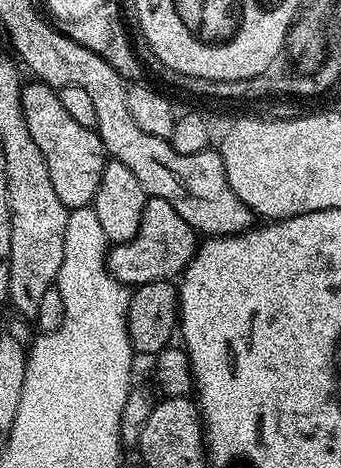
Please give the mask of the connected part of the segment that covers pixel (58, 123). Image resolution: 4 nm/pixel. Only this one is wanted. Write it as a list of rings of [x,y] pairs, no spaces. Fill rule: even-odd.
[[[27,82],[22,88],[22,108],[24,109],[24,121],[28,121],[28,130],[32,132],[36,146],[40,148],[40,153],[44,153],[44,161],[48,161],[48,174],[52,177],[52,186],[56,189],[56,197],[60,197],[60,201],[67,209],[91,206],[100,185],[100,173],[104,173],[104,165],[108,158],[97,130],[79,125],[64,109],[64,105],[60,105],[57,90],[48,83]]]

